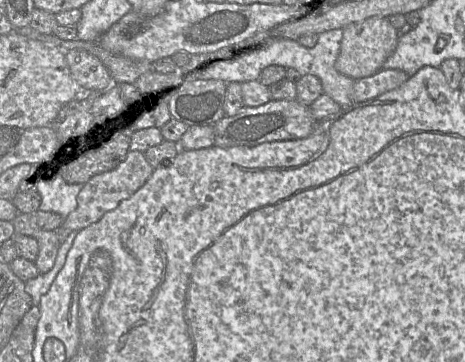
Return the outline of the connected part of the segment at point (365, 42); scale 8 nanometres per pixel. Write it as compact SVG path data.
M371 17L346 26L343 29L340 54L335 63L336 70L353 80L376 74L396 50L399 36L400 32L385 17Z

